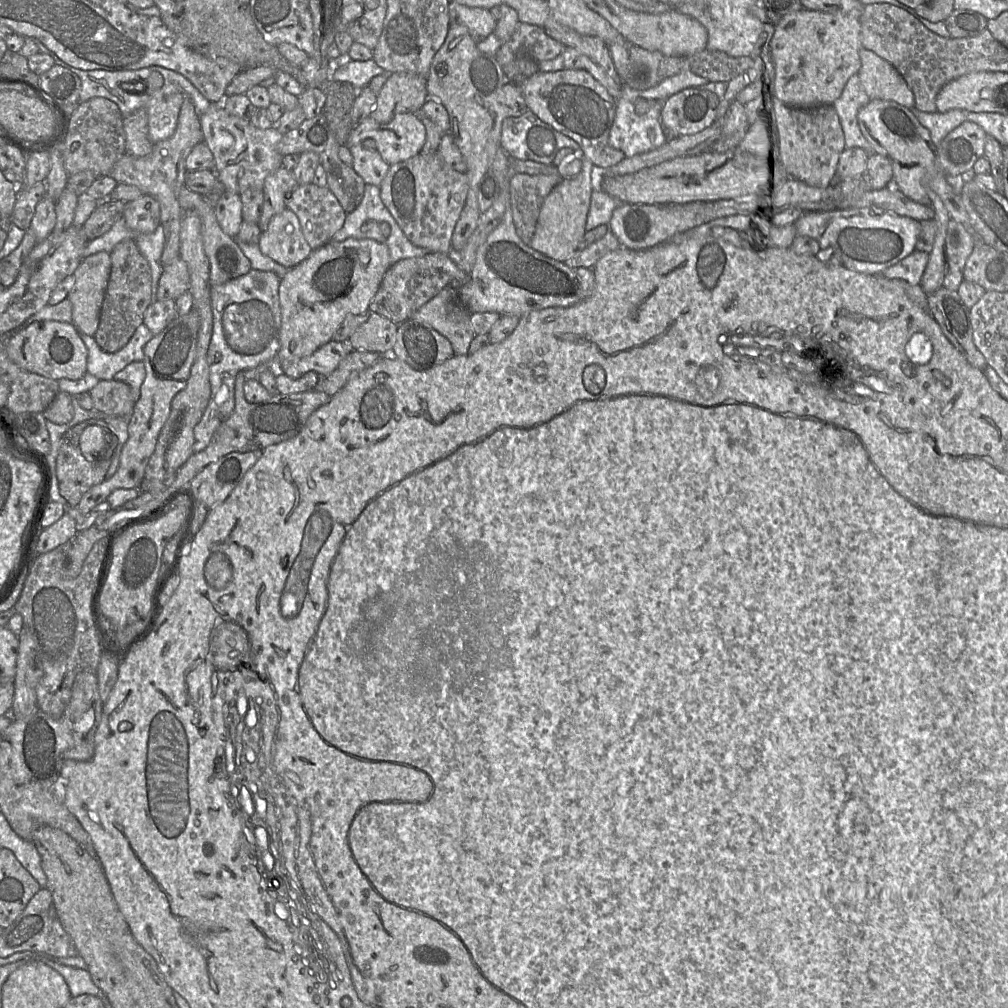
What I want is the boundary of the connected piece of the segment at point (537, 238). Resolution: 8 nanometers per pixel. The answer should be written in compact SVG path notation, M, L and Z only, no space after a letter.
M576 157L581 161L581 171L574 178L562 179L547 195L542 205L536 230L529 246L536 251L561 262L566 261L578 250L578 243L586 232L585 225L589 211L591 193L596 187L600 171L589 159Z

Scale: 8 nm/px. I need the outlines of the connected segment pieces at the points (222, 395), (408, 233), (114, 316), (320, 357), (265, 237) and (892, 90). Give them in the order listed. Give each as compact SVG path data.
M251 269L247 274L211 286L213 327L207 351L211 397L200 421L194 427L194 452L205 449L218 427L232 414L237 373L273 361L277 356L281 327L280 281L281 278L273 272Z
M438 153L416 156L390 165L381 186L381 199L405 236L415 246L449 254L452 235L465 206L469 182L466 173L446 166Z
M135 240L118 243L110 252L111 272L100 311L100 321L94 338L99 347L108 353L122 349L143 323L144 313L151 303L151 269L139 251Z
M330 341L316 350L312 355L297 361L283 362L277 372L283 373L292 379L298 379L313 371L321 377L330 375L342 359L351 351L345 342Z
M288 208L276 214L260 235L261 252L277 263L293 268L312 253L297 215Z
M864 47L860 49L860 81L870 99L890 100L909 109L915 107L915 97L895 67Z

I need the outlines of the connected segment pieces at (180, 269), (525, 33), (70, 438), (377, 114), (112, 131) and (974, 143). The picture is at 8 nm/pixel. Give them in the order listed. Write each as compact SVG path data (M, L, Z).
M178 257L171 264L163 267L158 282L157 300L176 300L189 290L190 275L187 264Z
M519 22L512 37L502 43L495 54L501 67L509 64L517 55L529 54L538 63L554 59L565 46L549 36L542 27Z
M92 418L82 421L69 430L61 437L59 452L56 458L56 475L59 484L59 492L66 499L71 507L77 507L82 496L93 486L102 483L106 479L106 472L110 466L114 450L118 444L115 433L106 434L105 447L99 455L99 459L87 460L80 449L80 436L84 429L91 424L96 424L101 418Z
M394 72L389 74L386 83L377 94L377 103L370 117L378 123L388 123L396 115L402 113L417 113L429 99L427 79L411 72Z
M104 97L92 98L69 116L69 127L63 143L64 166L69 176L81 171L91 171L97 177L106 176L117 160L126 153L123 116L113 101Z
M965 121L938 146L937 160L947 175L971 175L975 162L984 157L987 133L974 122Z

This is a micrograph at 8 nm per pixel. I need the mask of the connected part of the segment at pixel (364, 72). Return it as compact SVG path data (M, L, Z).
M341 59L332 70L330 77L339 82L348 82L358 90L367 86L370 81L386 71L374 60L356 61Z

